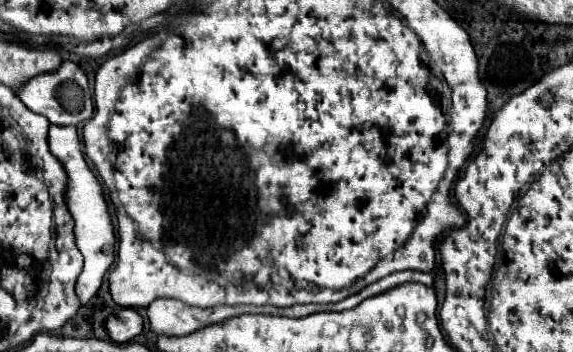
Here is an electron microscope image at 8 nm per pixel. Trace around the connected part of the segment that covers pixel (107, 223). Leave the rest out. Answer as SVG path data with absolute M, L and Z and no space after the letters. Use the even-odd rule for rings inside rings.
M49 127L49 149L51 153L63 163L67 175L69 175L69 187L67 187L67 205L69 211L75 219L75 239L77 239L77 247L85 257L85 267L77 279L77 295L81 299L81 303L85 305L101 287L103 275L107 273L107 269L113 265L115 259L115 233L113 233L113 223L111 223L111 215L109 215L109 205L103 197L103 187L97 181L97 177L93 175L93 171L89 169L85 157L83 157L83 145L79 141L77 129L75 127Z

